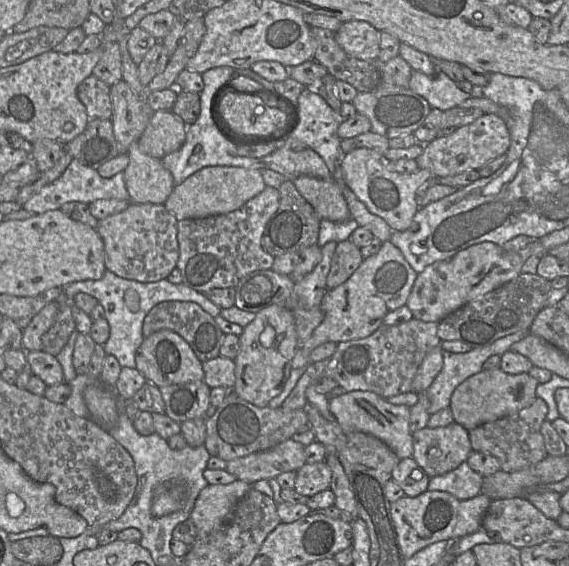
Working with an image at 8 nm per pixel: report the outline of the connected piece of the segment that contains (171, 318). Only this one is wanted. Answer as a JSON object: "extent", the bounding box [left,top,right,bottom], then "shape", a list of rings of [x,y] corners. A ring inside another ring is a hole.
{"extent":[142,301,224,363],"shape":[[[164,301],[155,305],[143,321],[142,333],[144,338],[147,338],[161,329],[168,329],[179,334],[202,363],[220,356],[224,333],[216,320],[194,302]]]}

